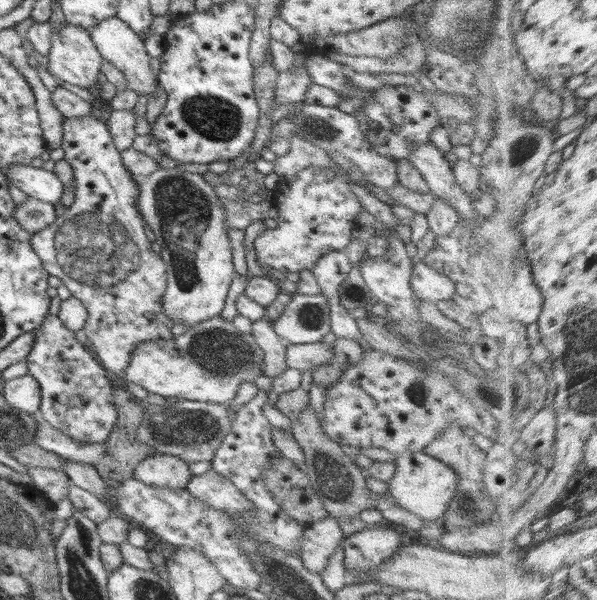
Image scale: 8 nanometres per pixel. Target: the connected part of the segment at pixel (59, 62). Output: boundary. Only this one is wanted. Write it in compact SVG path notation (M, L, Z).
M69 22L51 27L51 50L49 50L47 57L47 70L56 79L79 85L79 87L95 93L100 85L98 75L101 72L102 59L101 53L95 49L95 45L89 37L89 31L85 28Z

